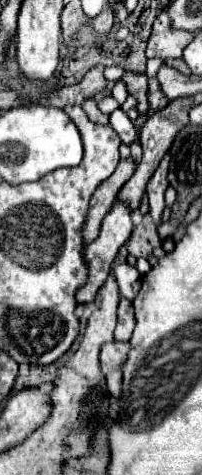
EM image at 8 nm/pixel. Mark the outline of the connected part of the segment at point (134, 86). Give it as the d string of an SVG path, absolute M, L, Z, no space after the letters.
M125 73L121 79L127 83L129 93L137 97L137 109L139 109L139 113L147 113L147 111L151 111L151 105L149 105L149 87L147 87L147 75Z

